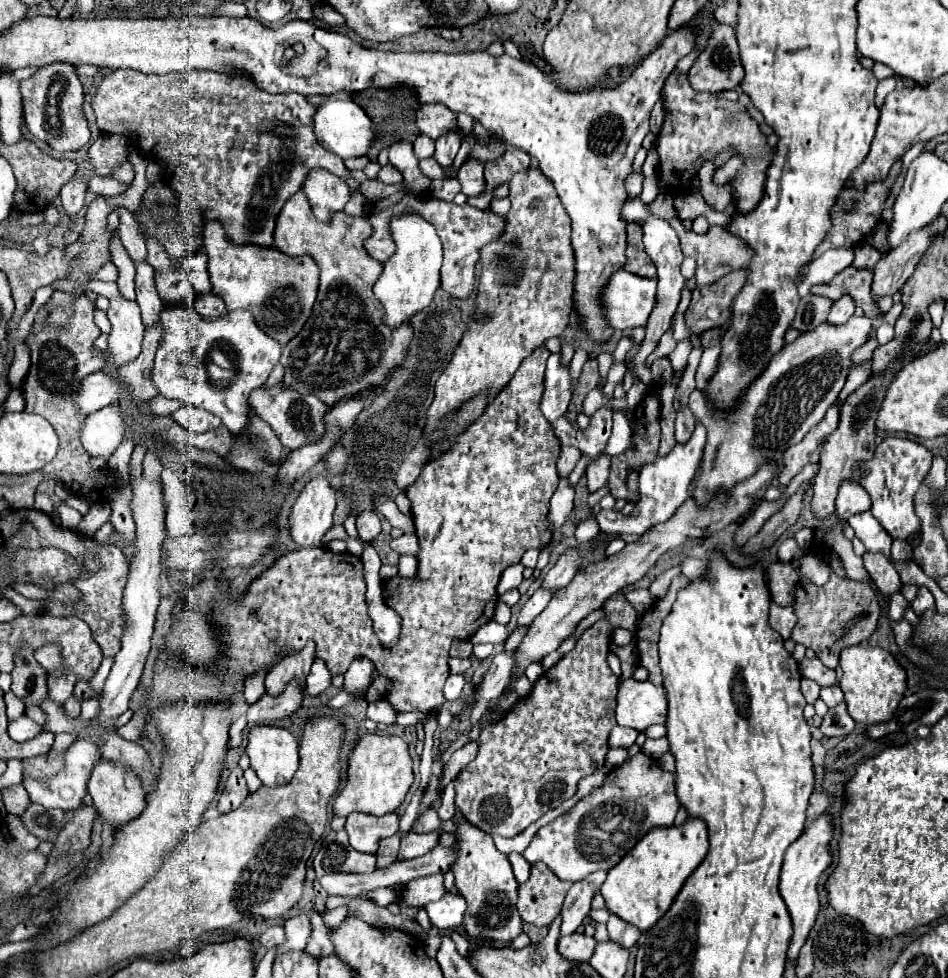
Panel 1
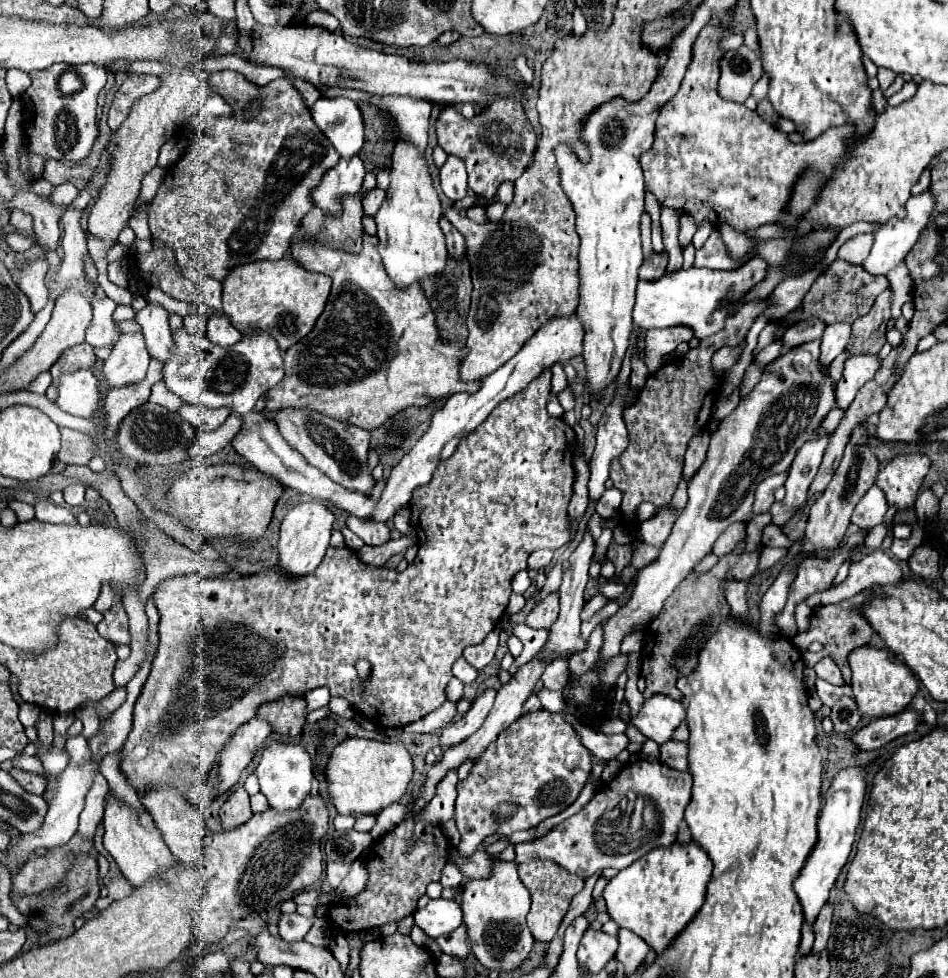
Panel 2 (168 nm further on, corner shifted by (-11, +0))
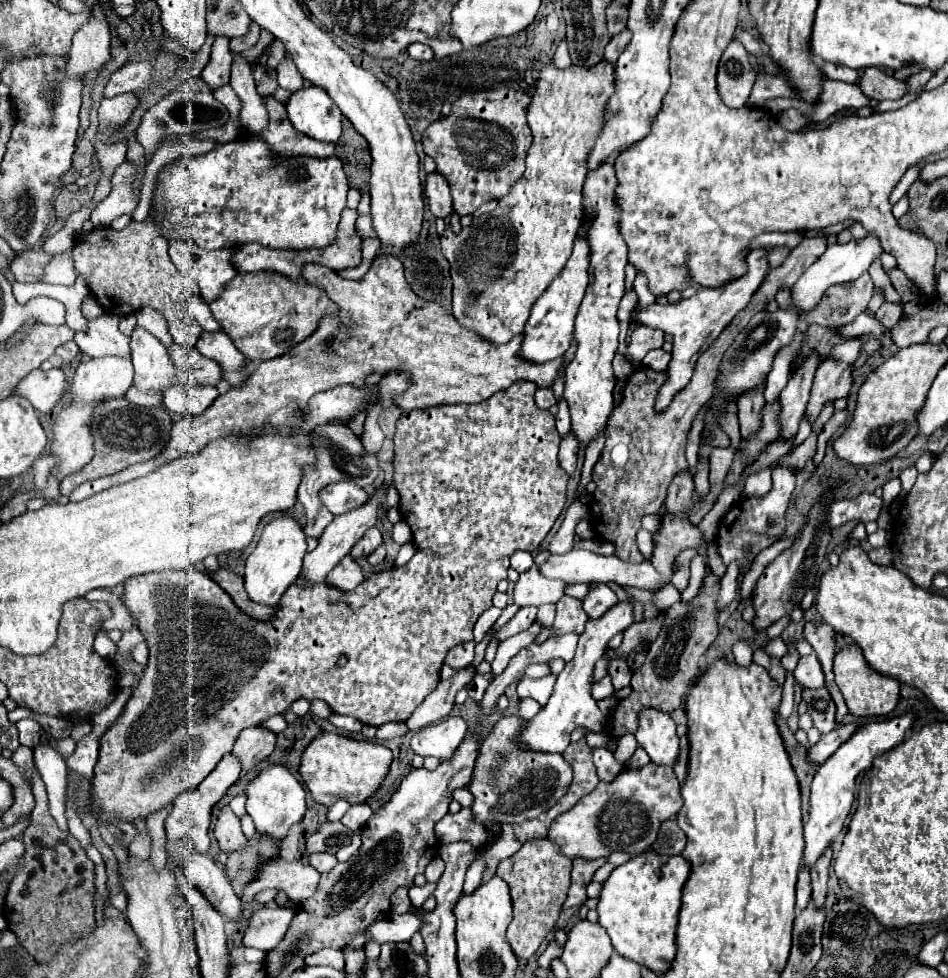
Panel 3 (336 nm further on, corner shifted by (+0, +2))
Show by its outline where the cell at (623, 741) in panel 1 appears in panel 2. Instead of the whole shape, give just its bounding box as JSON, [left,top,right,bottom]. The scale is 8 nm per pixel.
[579,725,629,759]

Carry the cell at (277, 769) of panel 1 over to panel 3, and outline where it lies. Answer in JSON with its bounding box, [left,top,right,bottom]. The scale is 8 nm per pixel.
[246,765,306,841]

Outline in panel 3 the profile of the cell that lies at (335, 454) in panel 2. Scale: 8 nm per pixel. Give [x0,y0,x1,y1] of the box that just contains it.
[298,425,378,537]

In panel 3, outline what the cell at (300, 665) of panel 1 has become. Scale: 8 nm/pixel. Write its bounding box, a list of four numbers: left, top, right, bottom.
[232,727,276,779]

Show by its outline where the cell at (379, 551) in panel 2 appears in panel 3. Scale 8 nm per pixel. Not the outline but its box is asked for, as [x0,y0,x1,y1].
[328,555,362,591]

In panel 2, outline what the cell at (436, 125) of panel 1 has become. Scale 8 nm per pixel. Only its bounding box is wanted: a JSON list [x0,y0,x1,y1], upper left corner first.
[435,101,537,197]

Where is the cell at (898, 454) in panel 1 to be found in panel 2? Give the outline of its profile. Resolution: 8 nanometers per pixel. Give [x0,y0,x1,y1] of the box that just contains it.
[877,453,931,513]

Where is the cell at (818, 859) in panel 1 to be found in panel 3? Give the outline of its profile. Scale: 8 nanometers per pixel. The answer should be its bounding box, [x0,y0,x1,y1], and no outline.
[804,713,916,865]

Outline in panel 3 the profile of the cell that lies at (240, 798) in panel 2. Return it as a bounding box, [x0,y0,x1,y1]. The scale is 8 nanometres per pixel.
[214,807,246,853]

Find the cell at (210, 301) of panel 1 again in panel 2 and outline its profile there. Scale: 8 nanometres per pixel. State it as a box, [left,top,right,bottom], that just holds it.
[203,307,241,347]

